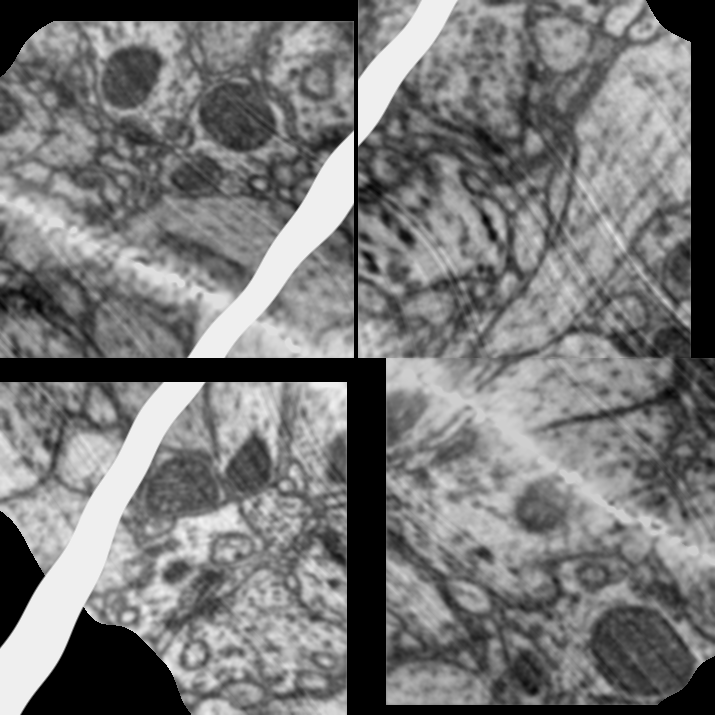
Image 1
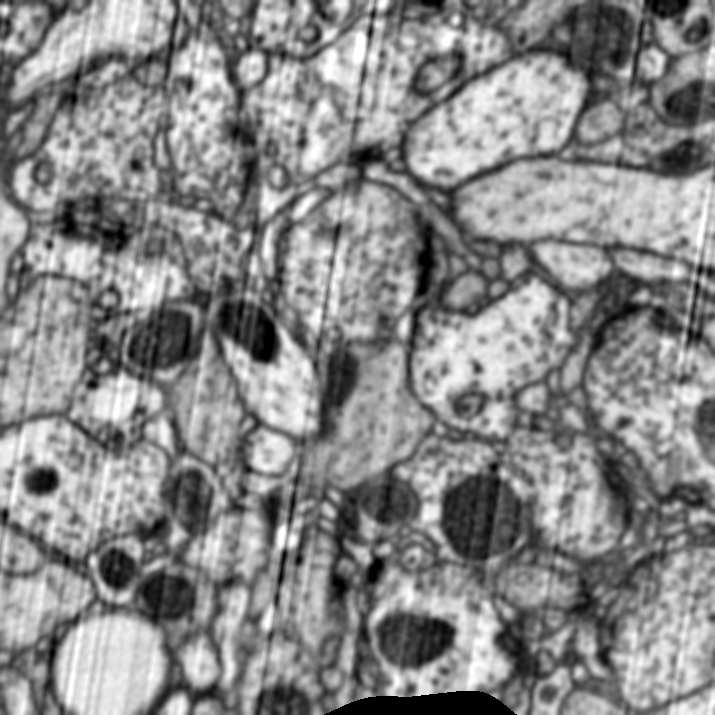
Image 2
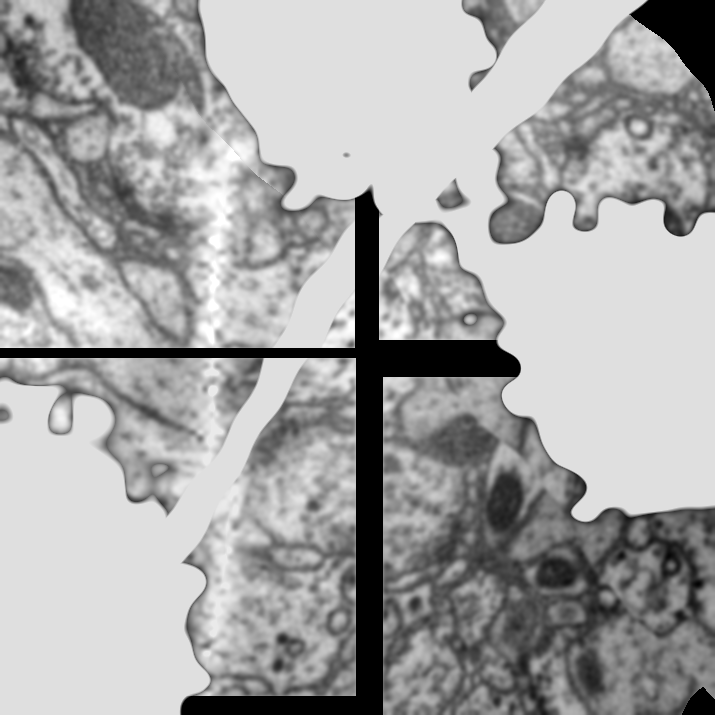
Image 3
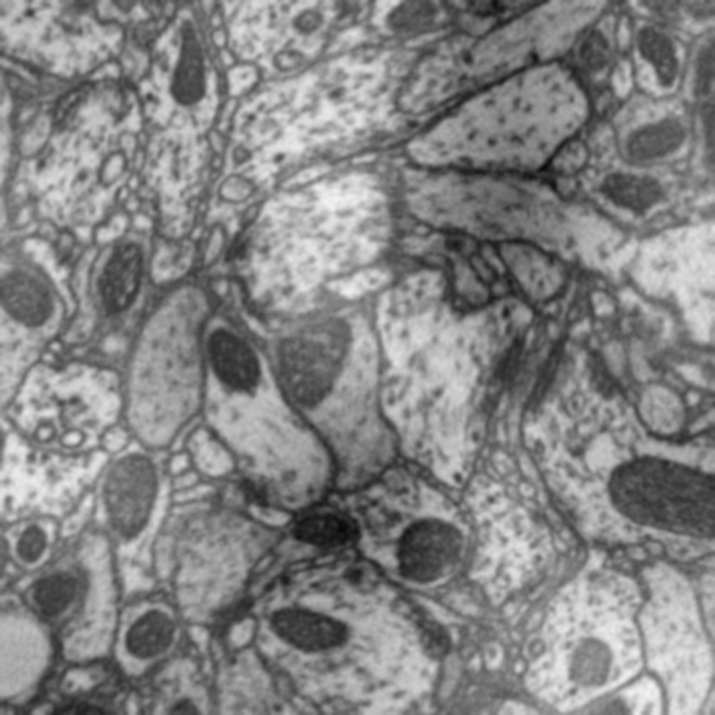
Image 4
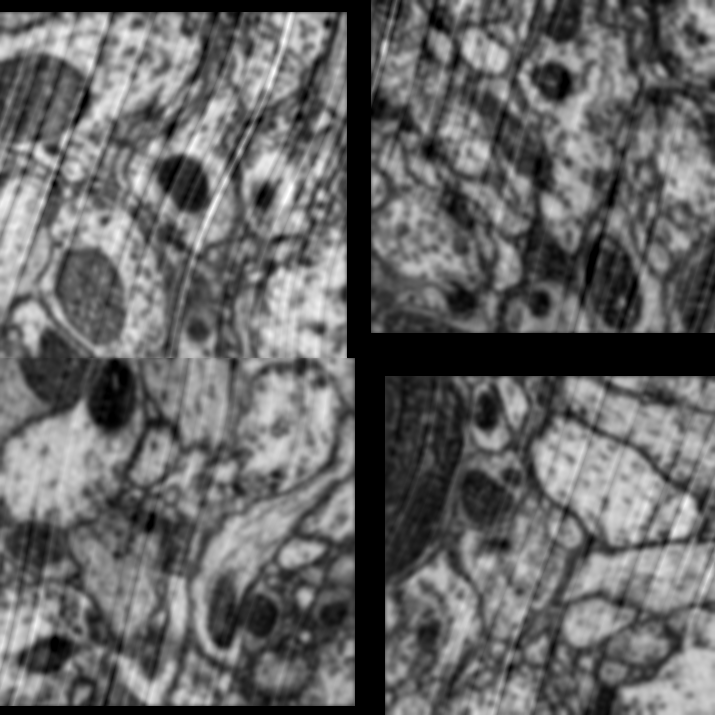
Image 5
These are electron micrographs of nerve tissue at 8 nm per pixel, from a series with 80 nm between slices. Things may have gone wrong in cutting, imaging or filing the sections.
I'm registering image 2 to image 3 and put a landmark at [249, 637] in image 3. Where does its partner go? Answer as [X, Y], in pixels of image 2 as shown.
[337, 88]

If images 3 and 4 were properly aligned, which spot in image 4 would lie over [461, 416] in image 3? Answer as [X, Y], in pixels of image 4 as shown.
[327, 386]

